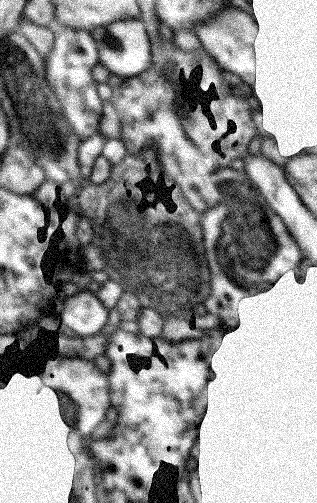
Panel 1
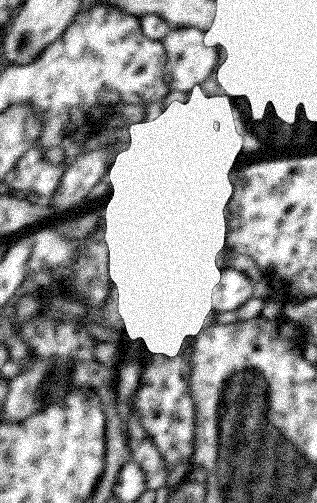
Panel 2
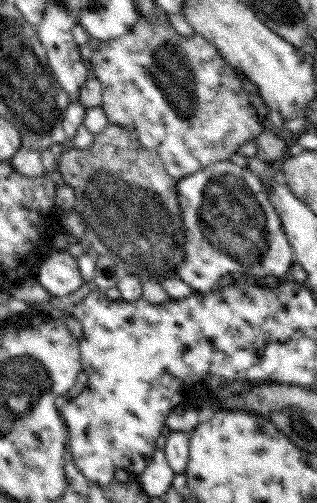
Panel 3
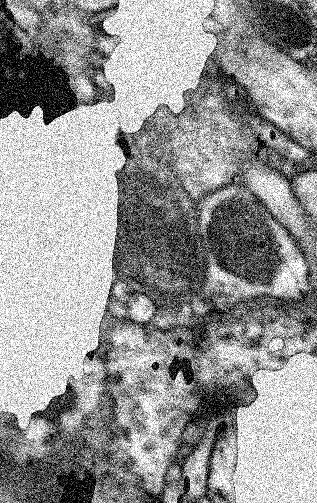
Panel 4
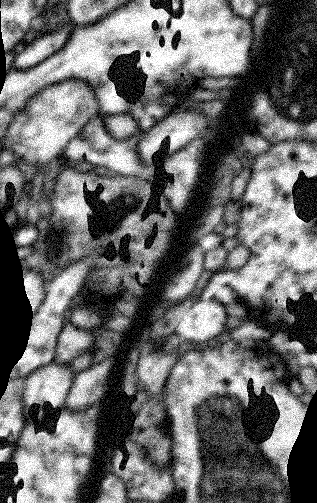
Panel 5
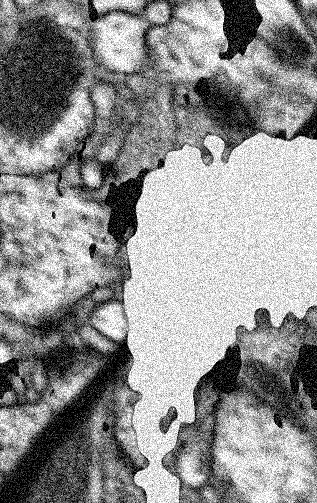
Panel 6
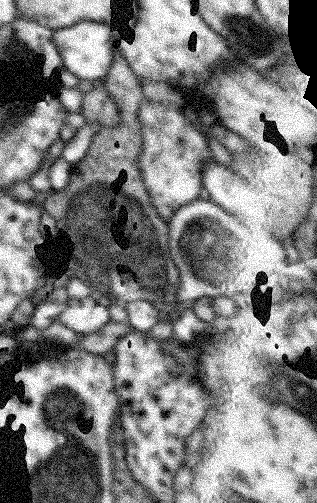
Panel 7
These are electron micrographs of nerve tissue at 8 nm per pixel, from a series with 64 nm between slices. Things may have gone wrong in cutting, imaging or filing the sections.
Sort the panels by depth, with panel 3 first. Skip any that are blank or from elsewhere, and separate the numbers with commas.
3, 1, 4, 7, 6, 2, 5

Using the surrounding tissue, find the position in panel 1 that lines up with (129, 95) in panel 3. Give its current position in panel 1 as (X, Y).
(145, 130)

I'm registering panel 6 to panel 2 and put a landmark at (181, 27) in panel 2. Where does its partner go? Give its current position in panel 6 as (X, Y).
(131, 11)

